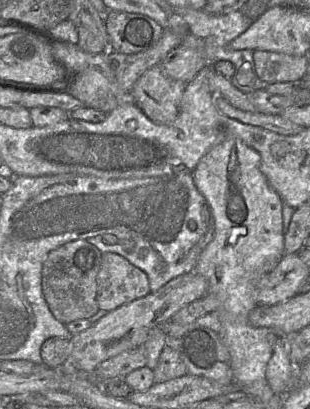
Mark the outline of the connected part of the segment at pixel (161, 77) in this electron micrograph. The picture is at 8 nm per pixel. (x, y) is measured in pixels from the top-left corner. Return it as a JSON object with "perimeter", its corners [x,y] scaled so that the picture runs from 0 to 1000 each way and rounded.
{"perimeter":[[[513,159],[471,176],[432,205],[432,252],[497,301],[552,303],[577,276],[600,203],[539,186]]]}

